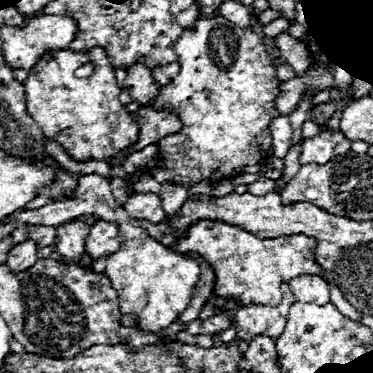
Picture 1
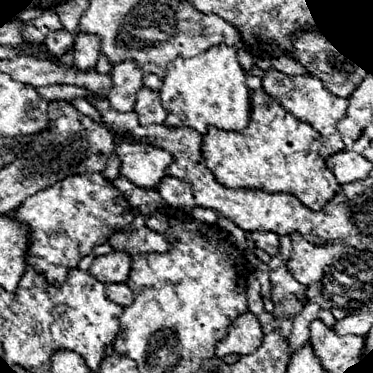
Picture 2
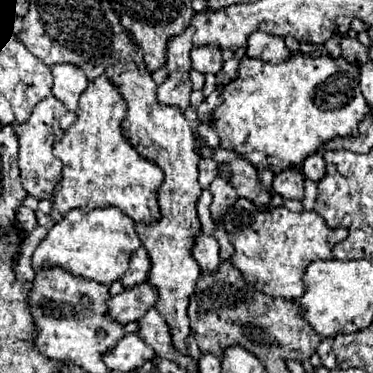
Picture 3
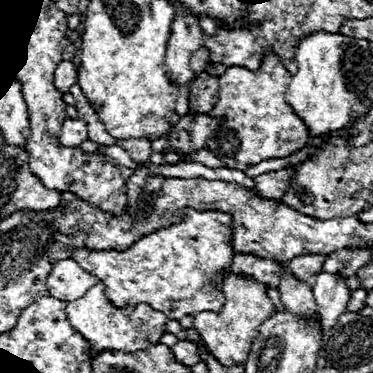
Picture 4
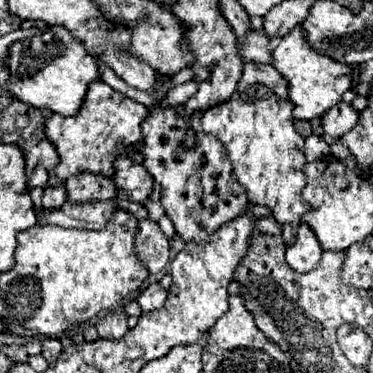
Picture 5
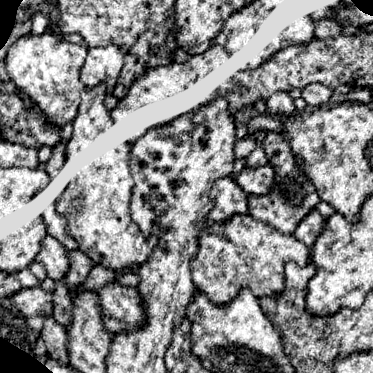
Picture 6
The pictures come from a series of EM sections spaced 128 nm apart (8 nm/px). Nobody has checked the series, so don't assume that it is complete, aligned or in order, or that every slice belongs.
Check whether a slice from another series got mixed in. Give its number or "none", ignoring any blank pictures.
none

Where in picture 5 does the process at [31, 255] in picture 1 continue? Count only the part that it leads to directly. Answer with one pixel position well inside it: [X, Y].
[256, 2]

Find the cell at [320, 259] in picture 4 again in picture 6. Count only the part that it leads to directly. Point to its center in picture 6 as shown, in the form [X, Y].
[52, 255]

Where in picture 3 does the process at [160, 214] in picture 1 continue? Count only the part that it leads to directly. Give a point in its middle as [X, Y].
[205, 250]

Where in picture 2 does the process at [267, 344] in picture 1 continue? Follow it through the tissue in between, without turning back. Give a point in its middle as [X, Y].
[341, 69]

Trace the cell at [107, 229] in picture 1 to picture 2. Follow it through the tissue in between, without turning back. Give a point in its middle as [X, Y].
[149, 106]

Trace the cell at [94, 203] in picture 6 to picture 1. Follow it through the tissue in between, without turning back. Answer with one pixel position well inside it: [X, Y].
[245, 268]

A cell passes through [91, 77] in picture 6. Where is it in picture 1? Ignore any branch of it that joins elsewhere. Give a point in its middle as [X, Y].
[307, 289]

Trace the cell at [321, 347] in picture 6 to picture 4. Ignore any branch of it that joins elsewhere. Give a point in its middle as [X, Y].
[282, 13]

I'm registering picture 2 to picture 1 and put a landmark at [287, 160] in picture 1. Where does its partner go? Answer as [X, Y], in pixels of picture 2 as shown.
[271, 273]

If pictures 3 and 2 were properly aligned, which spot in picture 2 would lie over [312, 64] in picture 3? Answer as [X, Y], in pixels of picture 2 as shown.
[199, 362]

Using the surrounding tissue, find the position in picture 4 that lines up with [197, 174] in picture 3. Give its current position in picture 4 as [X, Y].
[177, 174]

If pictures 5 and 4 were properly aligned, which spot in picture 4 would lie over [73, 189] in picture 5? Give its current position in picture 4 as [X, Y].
[205, 81]

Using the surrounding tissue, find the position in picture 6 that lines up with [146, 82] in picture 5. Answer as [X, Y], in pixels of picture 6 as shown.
[181, 291]

